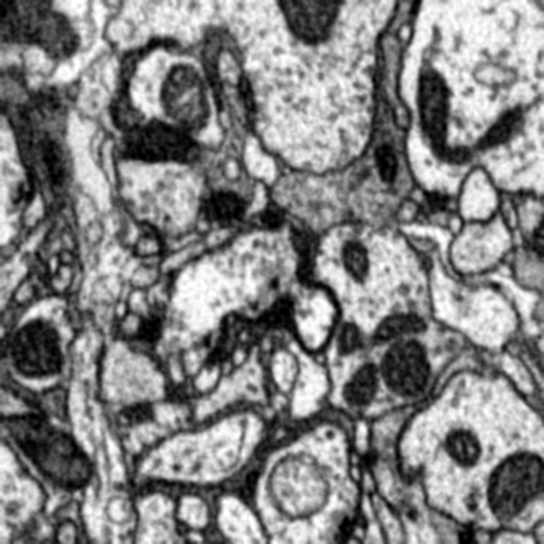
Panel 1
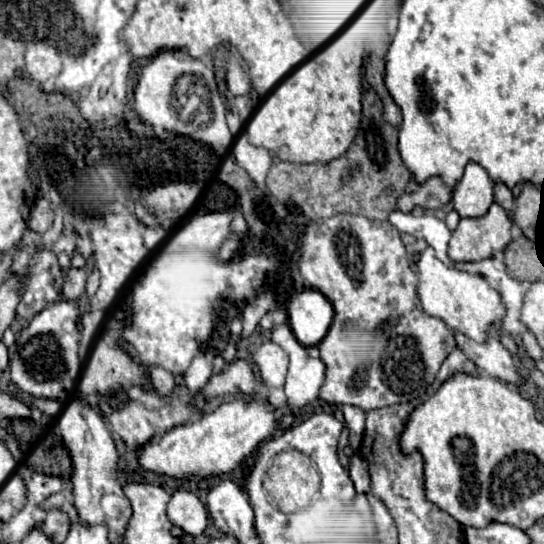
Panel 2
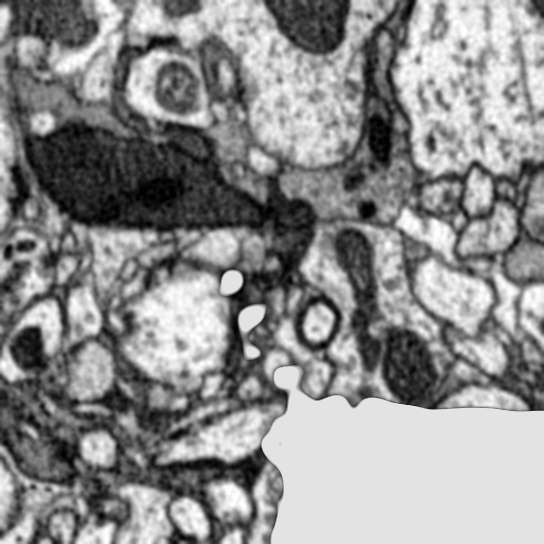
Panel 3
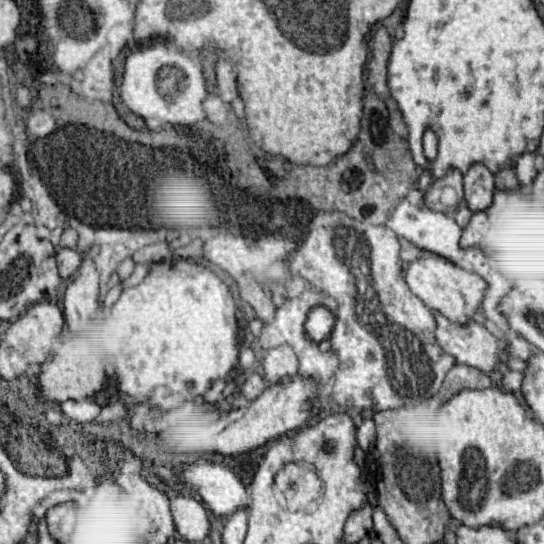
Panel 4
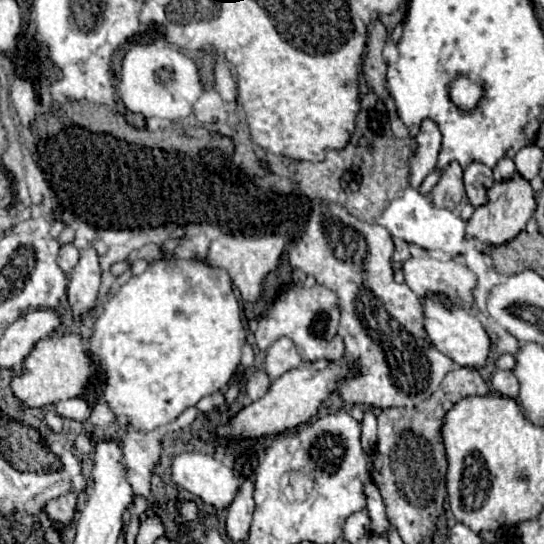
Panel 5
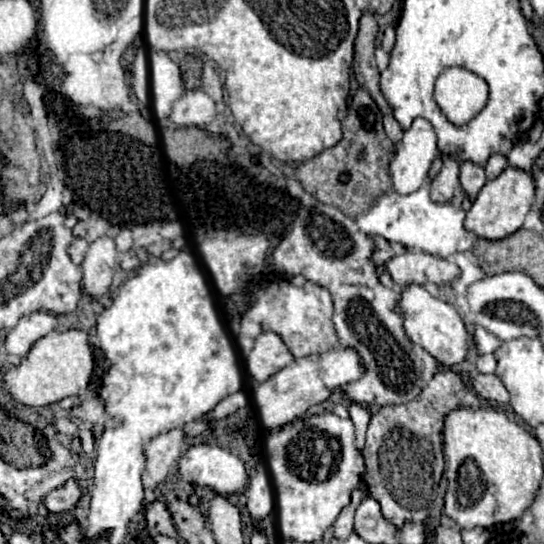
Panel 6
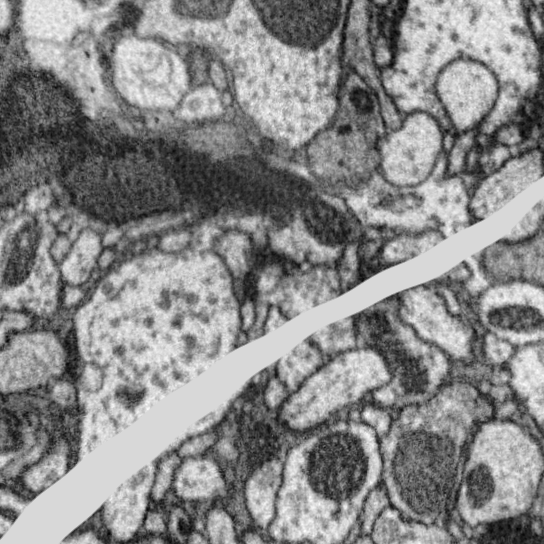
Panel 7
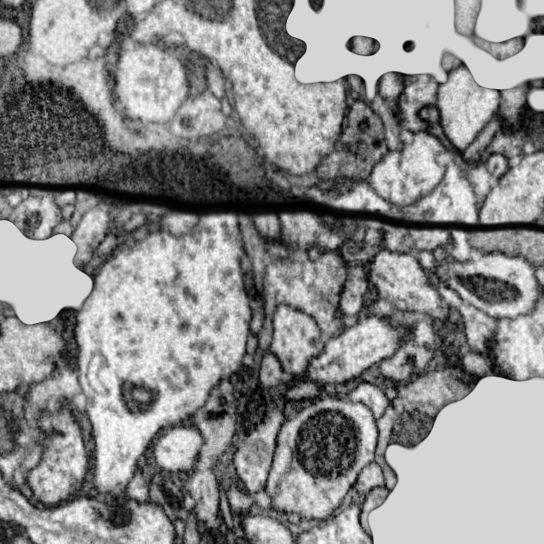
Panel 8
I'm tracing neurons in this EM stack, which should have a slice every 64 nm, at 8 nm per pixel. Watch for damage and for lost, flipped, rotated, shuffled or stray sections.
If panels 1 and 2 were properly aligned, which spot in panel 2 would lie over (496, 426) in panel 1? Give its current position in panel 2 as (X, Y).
(492, 423)

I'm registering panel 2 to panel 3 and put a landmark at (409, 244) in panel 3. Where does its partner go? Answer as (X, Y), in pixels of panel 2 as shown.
(404, 240)

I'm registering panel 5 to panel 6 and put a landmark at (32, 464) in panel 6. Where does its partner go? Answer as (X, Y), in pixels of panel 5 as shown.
(28, 465)

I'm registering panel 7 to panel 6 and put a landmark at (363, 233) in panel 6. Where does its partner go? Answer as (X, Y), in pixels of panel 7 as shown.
(363, 221)

